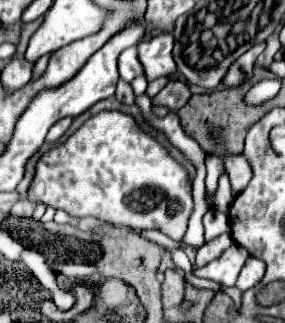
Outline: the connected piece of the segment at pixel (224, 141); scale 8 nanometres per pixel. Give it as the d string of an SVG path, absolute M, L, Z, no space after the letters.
M231 87L223 91L215 91L209 95L193 95L181 111L177 111L181 127L187 131L189 137L193 137L201 149L207 151L207 127L213 125L221 135L217 135L217 143L227 151L227 153L241 153L243 151L243 139L247 129L257 121L257 107L247 107L243 103L243 87Z

